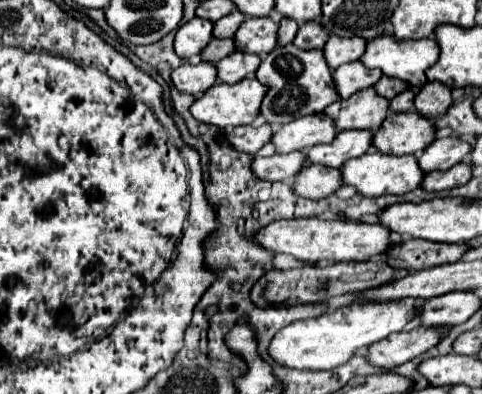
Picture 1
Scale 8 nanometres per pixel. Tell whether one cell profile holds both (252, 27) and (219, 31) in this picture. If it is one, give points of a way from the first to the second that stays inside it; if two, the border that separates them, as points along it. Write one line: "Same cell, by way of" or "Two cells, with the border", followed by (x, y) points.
Two cells, with the border (233, 38), (234, 35), (238, 32), (240, 25), (242, 25), (242, 23), (247, 18)

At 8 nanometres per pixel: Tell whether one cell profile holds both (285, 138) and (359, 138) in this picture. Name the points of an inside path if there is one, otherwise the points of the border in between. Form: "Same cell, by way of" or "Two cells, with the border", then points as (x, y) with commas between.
Two cells, with the border (306, 151), (309, 150), (309, 148), (312, 148), (314, 145), (331, 143), (334, 140), (334, 137), (337, 137), (339, 130)

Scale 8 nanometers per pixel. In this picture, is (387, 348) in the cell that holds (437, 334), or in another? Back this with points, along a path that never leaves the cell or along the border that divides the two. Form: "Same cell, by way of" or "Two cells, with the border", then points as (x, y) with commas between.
Same cell, by way of (412, 339)

